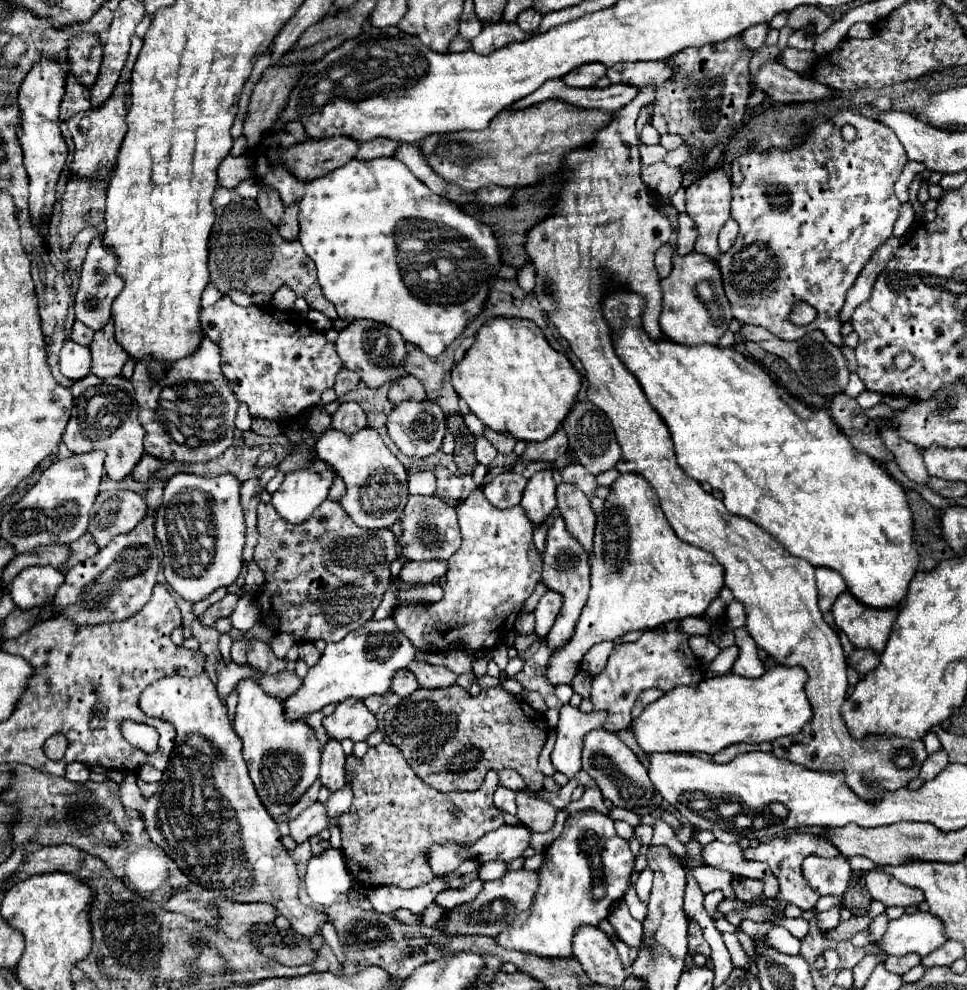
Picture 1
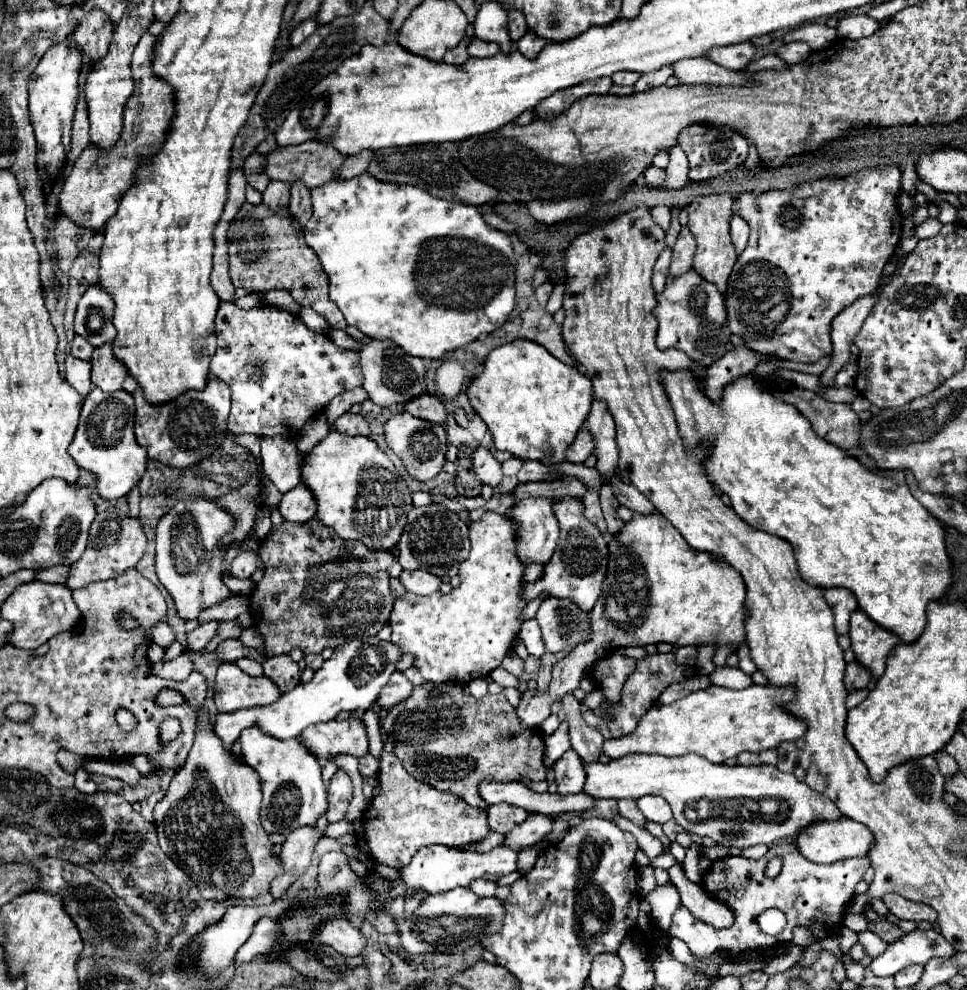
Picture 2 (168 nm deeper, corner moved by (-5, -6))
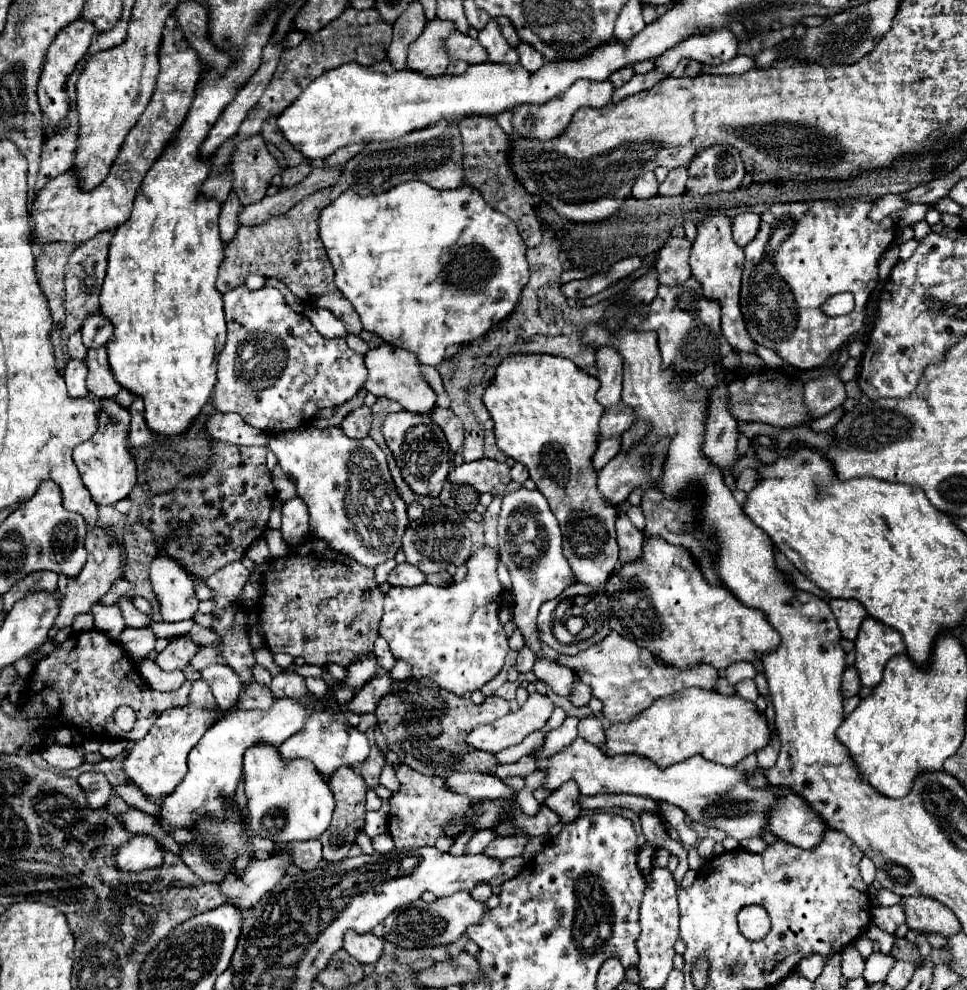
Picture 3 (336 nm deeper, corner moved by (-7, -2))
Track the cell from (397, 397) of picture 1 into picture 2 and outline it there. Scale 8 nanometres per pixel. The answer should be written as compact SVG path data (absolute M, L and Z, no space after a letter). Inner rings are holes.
M435 394L415 396L403 404L403 410L417 418L425 418L431 422L445 422L445 406Z

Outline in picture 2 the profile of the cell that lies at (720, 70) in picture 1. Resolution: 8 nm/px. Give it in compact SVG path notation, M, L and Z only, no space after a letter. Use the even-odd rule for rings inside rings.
M703 122L689 124L681 130L677 144L683 148L683 152L689 158L689 180L707 180L713 176L719 176L731 168L737 168L745 162L747 158L747 148L749 142L745 136L741 136L737 130L729 126L709 126Z

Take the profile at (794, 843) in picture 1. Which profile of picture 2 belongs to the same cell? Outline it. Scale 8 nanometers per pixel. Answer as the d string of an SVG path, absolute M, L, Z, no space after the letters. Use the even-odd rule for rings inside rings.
M777 844L771 846L769 852L759 858L759 860L749 860L743 856L727 856L717 862L703 874L703 888L717 900L725 902L733 914L735 914L735 924L725 930L717 930L703 920L693 918L693 914L687 908L679 908L673 914L673 924L671 924L671 936L681 938L689 950L695 956L709 956L715 950L727 952L729 956L737 956L747 950L761 950L761 948L771 948L779 942L789 942L791 932L795 926L809 926L811 920L819 920L829 934L835 934L839 930L839 922L845 916L845 906L853 898L855 884L863 880L865 870L869 868L869 858L849 858L849 860L837 860L831 864L815 864L807 860L797 844ZM771 858L781 858L783 868L779 876L769 878L765 876L765 866ZM767 908L777 908L787 916L787 926L781 934L769 936L763 930L759 930L757 916L767 910Z

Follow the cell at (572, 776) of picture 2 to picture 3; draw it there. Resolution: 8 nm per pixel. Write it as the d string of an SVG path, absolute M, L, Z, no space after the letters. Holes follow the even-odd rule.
M565 782L559 790L555 790L545 804L559 814L563 824L569 824L573 820L577 820L577 816L581 814L581 806L579 806L579 788L575 786L575 782Z

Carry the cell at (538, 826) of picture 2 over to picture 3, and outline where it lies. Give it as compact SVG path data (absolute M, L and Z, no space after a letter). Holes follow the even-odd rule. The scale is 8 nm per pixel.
M495 838L483 850L483 854L493 858L493 860L507 860L507 858L513 858L513 856L521 856L527 840L529 838Z

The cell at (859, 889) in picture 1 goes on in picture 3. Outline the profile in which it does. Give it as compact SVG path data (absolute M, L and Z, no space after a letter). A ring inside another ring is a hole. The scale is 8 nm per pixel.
M897 940L895 942L895 948L893 948L893 958L895 960L903 960L903 962L913 962L915 966L921 966L923 964L923 958L919 956L919 952L917 952L917 946L913 944L913 942L909 942L909 940Z

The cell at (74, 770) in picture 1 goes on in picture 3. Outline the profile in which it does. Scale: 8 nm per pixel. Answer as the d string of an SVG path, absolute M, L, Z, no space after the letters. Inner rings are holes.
M85 772L77 778L77 784L87 794L87 802L93 810L105 806L111 798L111 792L113 792L111 784L107 782L107 778L101 772Z

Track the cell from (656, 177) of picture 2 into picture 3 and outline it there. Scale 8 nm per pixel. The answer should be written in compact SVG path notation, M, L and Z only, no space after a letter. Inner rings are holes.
M645 172L645 174L633 184L631 196L633 196L633 198L639 198L639 200L649 200L649 198L657 196L657 188L659 188L659 184L657 184L653 172Z

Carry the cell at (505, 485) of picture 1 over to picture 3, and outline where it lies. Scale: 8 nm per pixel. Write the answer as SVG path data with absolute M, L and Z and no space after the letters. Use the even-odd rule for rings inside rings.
M613 436L613 438L605 438L603 442L599 442L599 450L593 456L593 466L597 470L601 470L621 448L621 436Z

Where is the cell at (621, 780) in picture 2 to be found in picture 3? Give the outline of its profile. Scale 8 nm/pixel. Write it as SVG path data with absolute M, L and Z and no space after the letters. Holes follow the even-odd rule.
M577 738L573 744L569 744L565 750L555 752L549 758L539 756L537 748L531 756L535 758L537 770L545 772L547 778L543 782L545 790L557 790L563 782L573 780L579 784L581 794L595 796L595 794L637 794L637 796L651 796L661 802L669 802L673 806L679 806L689 818L705 820L709 826L717 826L725 830L731 838L743 840L751 836L761 836L765 830L765 820L769 814L769 808L777 802L775 790L789 790L787 786L769 786L763 790L755 790L747 784L743 778L741 768L725 768L713 762L707 762L701 756L689 758L687 762L679 762L675 766L669 766L667 770L659 770L649 758L627 754L627 756L607 756L601 752L599 746L587 742L585 738ZM731 804L737 810L733 816L725 812L707 812L713 806Z

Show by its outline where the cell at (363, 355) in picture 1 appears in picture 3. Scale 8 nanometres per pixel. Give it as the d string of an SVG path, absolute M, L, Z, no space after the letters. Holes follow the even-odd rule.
M379 346L375 350L369 350L365 354L365 366L369 370L365 390L375 396L385 396L395 402L399 402L405 410L415 414L431 414L437 406L437 396L431 390L431 386L425 382L419 370L419 362L413 354L407 354L407 350L399 350L395 346Z

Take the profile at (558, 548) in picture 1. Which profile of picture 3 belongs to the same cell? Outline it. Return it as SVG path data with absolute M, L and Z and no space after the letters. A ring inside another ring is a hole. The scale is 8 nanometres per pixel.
M517 354L515 358L505 358L501 362L495 382L491 382L483 394L483 402L495 422L499 450L503 450L515 462L527 466L529 478L547 498L553 514L559 520L563 552L565 558L569 558L577 580L595 586L595 590L603 588L619 560L619 546L615 536L615 520L619 510L597 490L597 470L591 466L591 458L599 444L599 420L605 412L605 408L595 400L597 390L599 380L583 372L573 362L551 358L549 354Z

